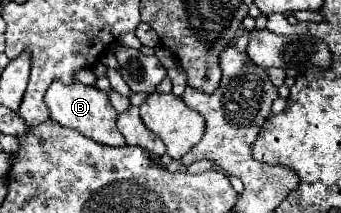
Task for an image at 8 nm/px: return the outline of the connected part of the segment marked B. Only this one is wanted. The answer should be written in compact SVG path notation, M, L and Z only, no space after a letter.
M54 81L48 91L46 91L46 107L50 111L50 119L54 119L56 123L60 123L62 127L70 127L70 129L76 129L80 131L84 137L96 141L96 143L104 143L104 145L114 145L114 147L120 147L124 145L126 141L122 139L120 131L116 129L116 119L114 115L116 109L112 107L112 103L108 101L108 93L96 89L96 87L90 87L90 85L82 85L82 83L70 83L70 85L64 85L60 81Z

